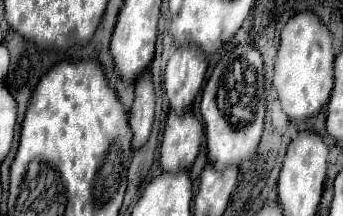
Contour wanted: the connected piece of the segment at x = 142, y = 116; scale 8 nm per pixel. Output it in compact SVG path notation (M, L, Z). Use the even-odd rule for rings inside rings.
M149 71L141 73L135 81L135 99L129 111L129 125L133 131L133 147L141 147L153 125L153 115L155 115L155 93L153 93L153 81Z

